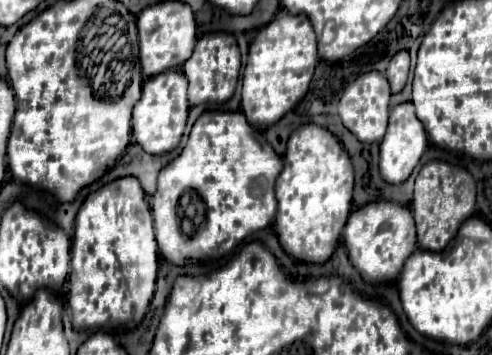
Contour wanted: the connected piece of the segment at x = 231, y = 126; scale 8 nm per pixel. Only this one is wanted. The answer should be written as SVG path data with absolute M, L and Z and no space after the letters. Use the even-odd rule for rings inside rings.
M202 112L192 126L182 154L160 170L158 190L150 198L160 254L178 266L188 258L222 258L248 234L266 228L276 214L276 196L272 196L272 192L280 168L282 158L270 148L262 134L244 120L242 112ZM188 188L194 188L206 202L206 222L200 224L198 232L192 236L182 232L180 218L176 214L178 200Z

